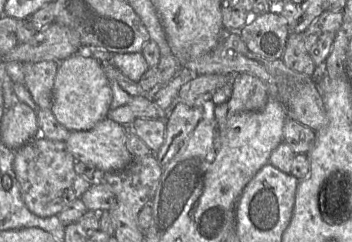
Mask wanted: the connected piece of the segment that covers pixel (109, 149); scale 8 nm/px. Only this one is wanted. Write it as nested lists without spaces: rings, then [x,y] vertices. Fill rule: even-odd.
[[[109,118],[87,131],[71,131],[65,141],[76,161],[92,163],[101,172],[124,169],[133,159],[126,145],[127,126]]]

